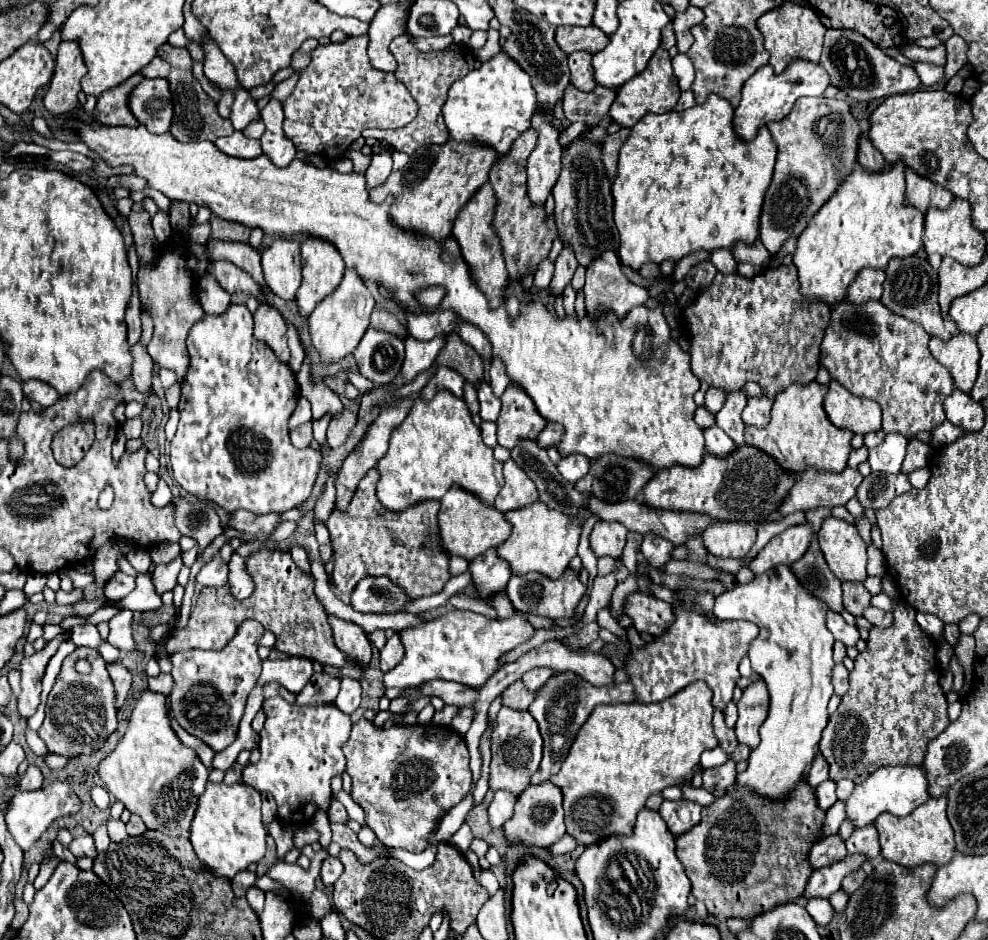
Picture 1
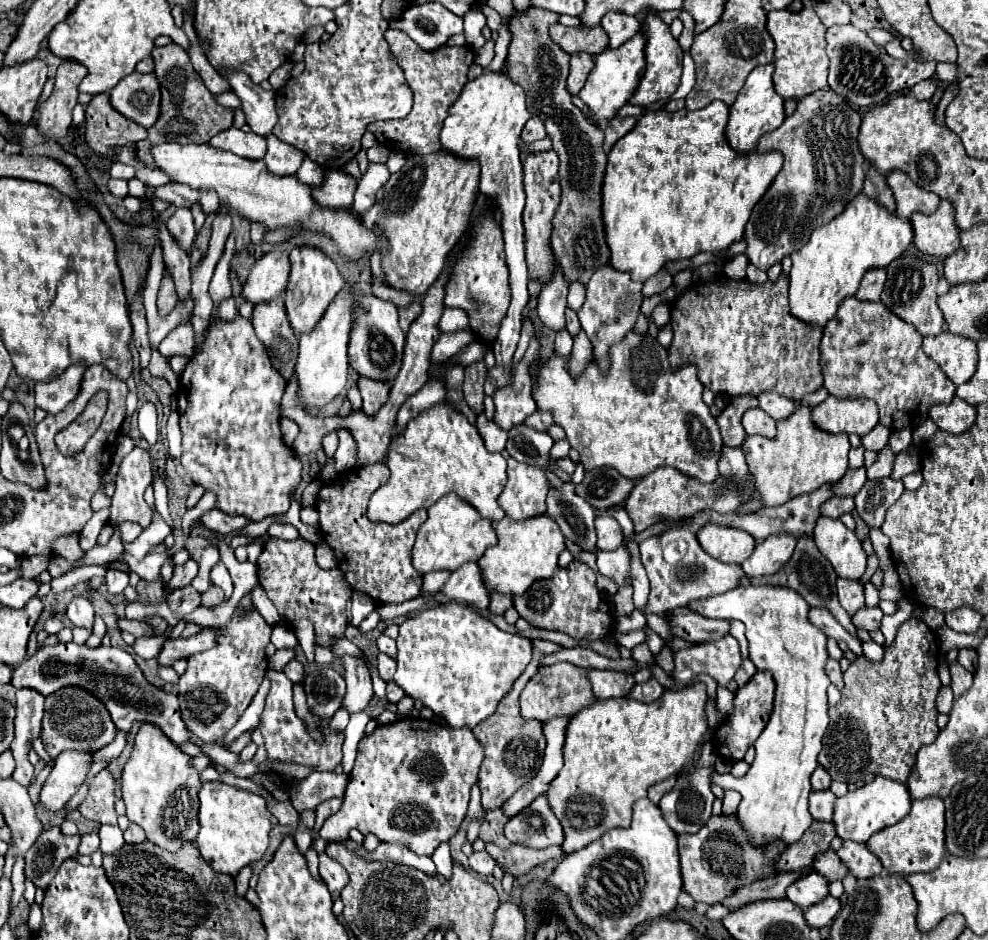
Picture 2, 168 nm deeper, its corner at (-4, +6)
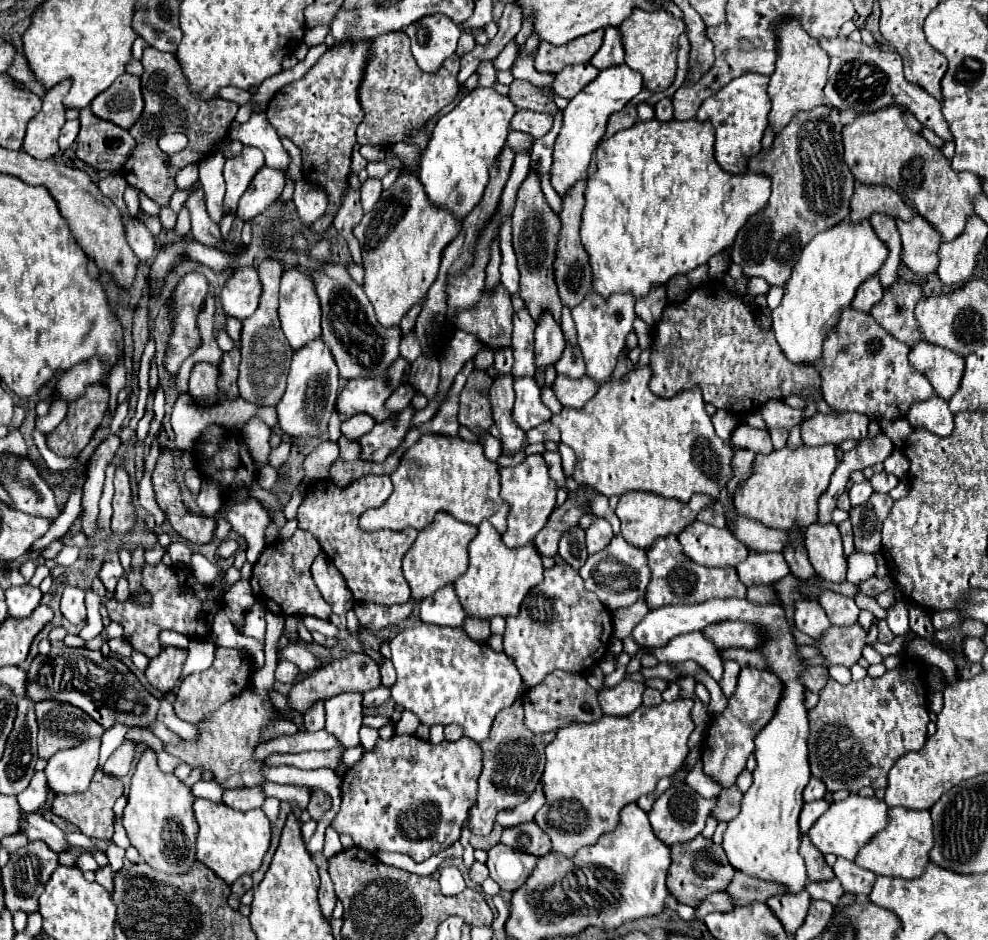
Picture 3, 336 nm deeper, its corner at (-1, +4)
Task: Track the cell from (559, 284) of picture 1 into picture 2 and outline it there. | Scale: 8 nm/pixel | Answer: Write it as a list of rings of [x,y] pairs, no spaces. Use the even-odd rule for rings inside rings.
[[[558,269],[552,281],[546,283],[538,295],[538,307],[536,307],[538,317],[552,331],[562,331],[566,327],[566,321],[564,321],[566,293],[568,293],[568,285],[562,277],[562,271]]]

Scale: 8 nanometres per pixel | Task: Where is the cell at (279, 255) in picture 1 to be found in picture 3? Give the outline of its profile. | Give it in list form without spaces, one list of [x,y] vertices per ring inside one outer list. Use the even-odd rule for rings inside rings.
[[[241,267],[235,269],[235,275],[227,281],[225,289],[221,291],[221,305],[225,315],[247,319],[253,315],[259,303],[259,295],[263,291],[263,285],[259,283],[259,275],[255,267]]]

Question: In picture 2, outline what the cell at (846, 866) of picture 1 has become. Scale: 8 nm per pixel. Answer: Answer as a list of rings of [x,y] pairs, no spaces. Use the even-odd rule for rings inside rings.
[[[810,871],[806,877],[800,877],[786,889],[786,899],[798,905],[802,911],[822,901],[826,895],[828,895],[828,881],[814,871]]]

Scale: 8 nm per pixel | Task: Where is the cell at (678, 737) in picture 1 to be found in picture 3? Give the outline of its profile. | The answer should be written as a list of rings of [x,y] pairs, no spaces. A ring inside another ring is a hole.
[[[675,699],[671,703],[663,701],[655,707],[641,705],[625,717],[603,715],[603,719],[595,723],[571,723],[557,731],[555,739],[545,747],[547,765],[541,781],[545,785],[543,791],[547,803],[535,815],[535,821],[549,833],[555,853],[571,859],[581,847],[593,845],[603,833],[615,831],[619,827],[619,813],[625,805],[655,791],[661,777],[675,773],[683,765],[689,753],[689,735],[695,729],[691,709],[693,699]]]

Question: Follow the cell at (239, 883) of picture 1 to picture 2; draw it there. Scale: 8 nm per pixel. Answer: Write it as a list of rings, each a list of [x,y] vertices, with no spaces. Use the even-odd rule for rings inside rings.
[[[250,867],[242,869],[242,871],[236,875],[236,895],[240,895],[240,897],[244,897],[244,895],[246,895],[250,877],[252,877],[252,869],[250,869]]]

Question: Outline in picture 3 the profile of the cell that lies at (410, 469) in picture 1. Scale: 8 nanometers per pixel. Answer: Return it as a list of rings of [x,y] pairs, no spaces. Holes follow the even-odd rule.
[[[423,435],[413,447],[409,447],[403,453],[403,459],[399,461],[399,467],[391,473],[393,481],[393,493],[389,499],[375,509],[367,509],[361,515],[359,525],[367,531],[377,531],[377,529],[393,529],[393,531],[403,531],[405,527],[415,527],[421,531],[427,527],[437,511],[447,511],[453,517],[457,517],[463,523],[479,525],[481,521],[489,521],[499,533],[507,529],[507,505],[499,497],[499,465],[495,461],[485,459],[483,447],[479,443],[469,443],[461,439],[459,435]]]

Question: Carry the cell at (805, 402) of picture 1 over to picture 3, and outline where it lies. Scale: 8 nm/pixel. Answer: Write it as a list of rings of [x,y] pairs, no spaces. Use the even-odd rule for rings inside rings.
[[[785,445],[783,449],[771,451],[771,455],[755,455],[751,475],[745,481],[739,483],[739,487],[733,495],[735,497],[735,507],[743,515],[749,515],[749,517],[765,523],[767,527],[773,527],[773,529],[787,531],[795,521],[801,527],[807,527],[807,525],[817,521],[817,499],[827,489],[835,467],[837,467],[837,447],[835,445],[821,445],[821,447],[799,445],[795,449],[789,449]]]

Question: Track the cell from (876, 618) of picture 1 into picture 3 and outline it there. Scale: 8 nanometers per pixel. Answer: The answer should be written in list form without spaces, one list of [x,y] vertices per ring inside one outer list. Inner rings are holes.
[[[855,623],[851,627],[829,627],[823,635],[819,649],[827,657],[827,665],[839,663],[851,667],[861,657],[861,649],[865,647],[867,631]]]

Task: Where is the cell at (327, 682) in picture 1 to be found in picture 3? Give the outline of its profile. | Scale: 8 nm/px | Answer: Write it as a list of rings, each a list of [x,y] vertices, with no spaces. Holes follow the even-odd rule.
[[[319,701],[319,703],[315,703],[315,707],[311,707],[311,711],[307,711],[307,715],[305,715],[305,729],[307,731],[323,729],[323,719],[325,719],[323,703],[325,701]]]

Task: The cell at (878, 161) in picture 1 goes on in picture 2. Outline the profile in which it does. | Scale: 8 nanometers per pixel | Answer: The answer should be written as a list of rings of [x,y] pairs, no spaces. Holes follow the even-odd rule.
[[[872,167],[866,175],[866,181],[864,181],[864,189],[862,193],[874,201],[878,201],[888,213],[894,213],[896,205],[894,205],[894,197],[890,193],[890,189],[886,189],[886,175],[882,173],[876,173]]]

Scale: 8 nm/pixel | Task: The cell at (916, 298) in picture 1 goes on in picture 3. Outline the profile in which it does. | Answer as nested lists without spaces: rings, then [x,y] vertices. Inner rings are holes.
[[[897,279],[893,287],[883,289],[883,299],[871,309],[875,321],[895,339],[919,343],[919,327],[915,327],[915,303],[923,297],[923,285],[917,281]]]

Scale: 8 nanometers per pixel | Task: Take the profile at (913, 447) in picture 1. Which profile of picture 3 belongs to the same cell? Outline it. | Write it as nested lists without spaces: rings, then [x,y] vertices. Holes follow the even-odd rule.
[[[881,471],[881,473],[877,473],[877,475],[871,477],[871,485],[879,493],[889,493],[891,489],[895,489],[899,485],[899,479],[895,475],[887,473],[887,471]]]

